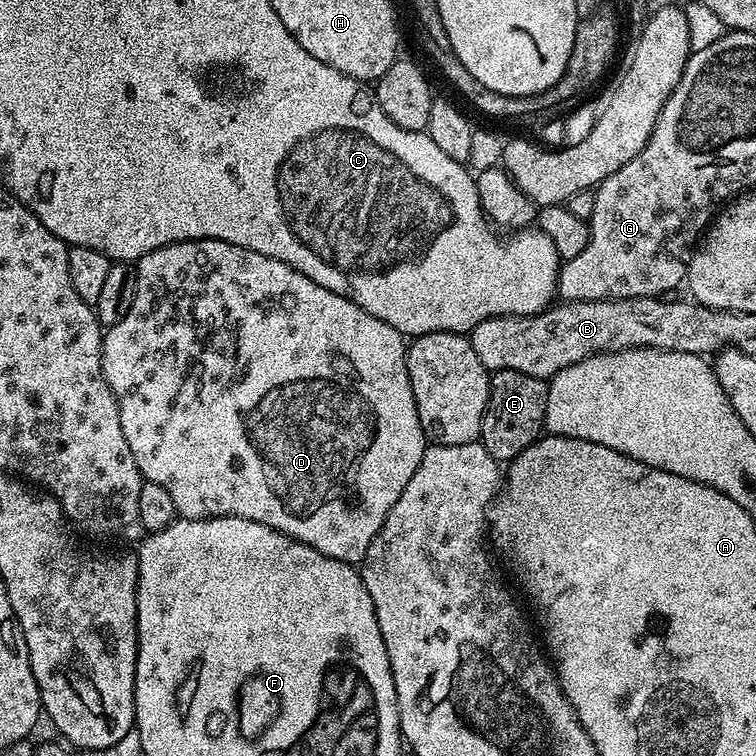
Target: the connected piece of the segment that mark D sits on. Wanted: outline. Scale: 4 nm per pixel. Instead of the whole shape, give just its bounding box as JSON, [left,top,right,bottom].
[102,240,426,565]

